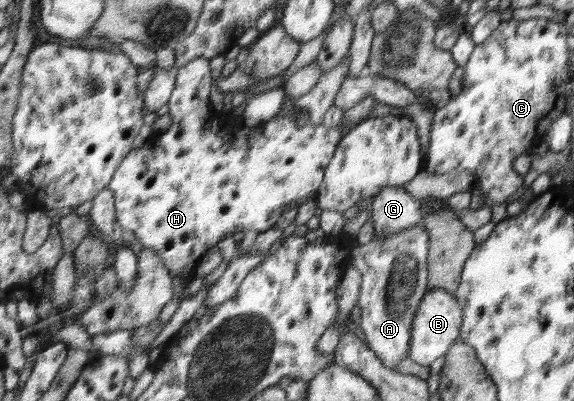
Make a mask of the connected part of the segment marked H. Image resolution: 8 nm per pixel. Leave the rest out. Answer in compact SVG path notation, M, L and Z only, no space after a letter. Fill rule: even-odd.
M197 58L195 61L188 62L187 65L178 69L176 76L175 90L171 92L167 106L169 106L169 114L171 115L171 126L157 135L152 135L146 143L137 149L133 149L123 161L120 162L119 168L116 170L116 174L112 177L110 184L107 186L114 192L114 207L116 208L116 220L121 226L122 230L131 230L135 234L137 240L141 242L143 249L154 250L159 258L162 259L163 264L169 270L172 278L182 278L187 280L192 272L195 272L193 268L197 266L199 258L209 250L213 248L217 242L221 242L225 236L232 236L234 232L245 232L248 228L259 228L260 231L266 231L276 226L277 220L285 206L290 202L308 201L313 199L313 194L317 196L317 192L320 189L320 184L324 180L324 173L327 170L327 166L330 164L332 157L334 156L339 142L343 140L342 134L342 121L338 126L333 128L327 128L325 123L313 124L310 120L307 120L303 127L297 127L294 121L293 115L286 115L285 113L277 113L273 118L258 124L256 127L245 126L233 134L227 134L223 132L220 127L209 128L209 118L211 118L211 112L209 112L209 90L211 90L211 78L212 74L209 74L209 59Z

